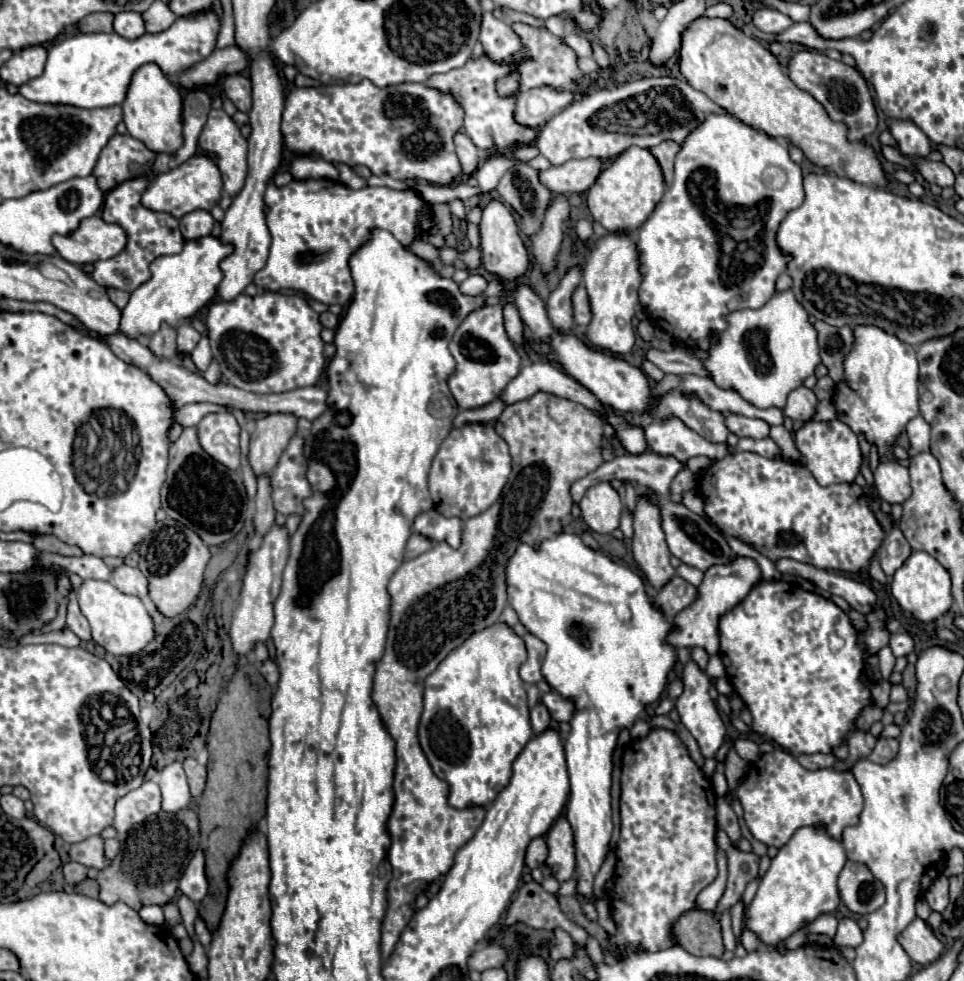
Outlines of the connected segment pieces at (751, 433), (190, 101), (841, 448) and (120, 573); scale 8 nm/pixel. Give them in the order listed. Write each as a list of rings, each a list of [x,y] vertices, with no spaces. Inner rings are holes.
[[[725,414],[725,426],[729,432],[737,434],[739,438],[749,436],[749,438],[765,438],[769,434],[769,424],[757,418],[747,418],[739,414]]]
[[[195,88],[187,92],[187,96],[183,98],[183,146],[173,154],[157,154],[151,174],[177,168],[197,152],[197,140],[203,130],[203,124],[207,122],[209,110],[211,110],[211,98],[205,90]]]
[[[831,420],[831,422],[807,422],[801,430],[795,432],[795,444],[803,456],[805,468],[819,480],[819,484],[829,486],[829,484],[843,484],[843,482],[853,482],[855,476],[861,472],[861,450],[857,436],[851,432],[847,424],[841,420]]]
[[[123,564],[123,566],[113,570],[111,584],[117,586],[125,594],[133,594],[133,596],[139,596],[139,598],[147,598],[149,596],[147,578],[141,574],[139,568],[131,568],[127,564]]]

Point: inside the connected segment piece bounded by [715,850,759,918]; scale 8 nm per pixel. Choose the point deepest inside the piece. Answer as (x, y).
(743, 867)

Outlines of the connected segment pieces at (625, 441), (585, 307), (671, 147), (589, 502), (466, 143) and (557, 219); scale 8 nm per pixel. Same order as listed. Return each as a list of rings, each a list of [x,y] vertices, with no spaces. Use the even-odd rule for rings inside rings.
[[[613,412],[609,414],[609,422],[615,426],[617,436],[619,436],[619,440],[621,440],[621,444],[625,446],[627,452],[631,452],[631,454],[641,454],[641,452],[647,448],[645,434],[643,434],[643,428],[641,428],[641,426],[627,424],[625,418],[615,416]]]
[[[577,286],[573,292],[573,318],[581,326],[587,326],[591,320],[591,308],[589,308],[587,292],[583,286]]]
[[[665,140],[665,142],[657,144],[657,146],[653,146],[649,152],[657,158],[657,162],[659,162],[661,170],[663,170],[665,182],[669,186],[671,180],[673,180],[673,158],[675,158],[675,152],[679,152],[679,144],[673,142],[673,140]]]
[[[609,482],[591,486],[579,502],[579,508],[583,520],[593,532],[611,534],[615,528],[619,528],[623,502],[619,498],[619,492]]]
[[[457,132],[455,134],[455,138],[453,138],[453,142],[455,142],[455,148],[457,148],[457,156],[459,156],[459,160],[461,160],[461,166],[463,166],[463,172],[465,174],[471,174],[475,168],[477,168],[477,164],[479,164],[479,148],[469,140],[469,136],[467,134],[463,134],[463,132]]]
[[[557,194],[545,212],[541,230],[531,238],[531,254],[543,274],[553,272],[557,266],[557,254],[561,250],[563,226],[569,220],[569,210],[571,204],[567,196]]]

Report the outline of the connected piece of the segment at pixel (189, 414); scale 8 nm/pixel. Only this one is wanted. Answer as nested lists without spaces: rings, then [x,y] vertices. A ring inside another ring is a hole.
[[[187,404],[175,410],[175,422],[179,422],[181,426],[197,426],[201,418],[211,412],[227,412],[227,408],[217,404]]]

